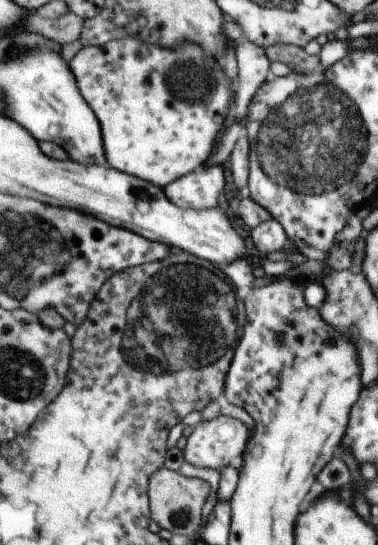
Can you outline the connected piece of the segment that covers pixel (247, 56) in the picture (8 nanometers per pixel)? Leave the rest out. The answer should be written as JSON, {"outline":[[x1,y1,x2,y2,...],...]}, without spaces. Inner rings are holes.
{"outline":[[245,38,235,42,237,59,237,88,234,92,235,122,239,123,248,115,248,106,251,98,259,87,271,75,269,70,270,60,263,47,253,44]]}

